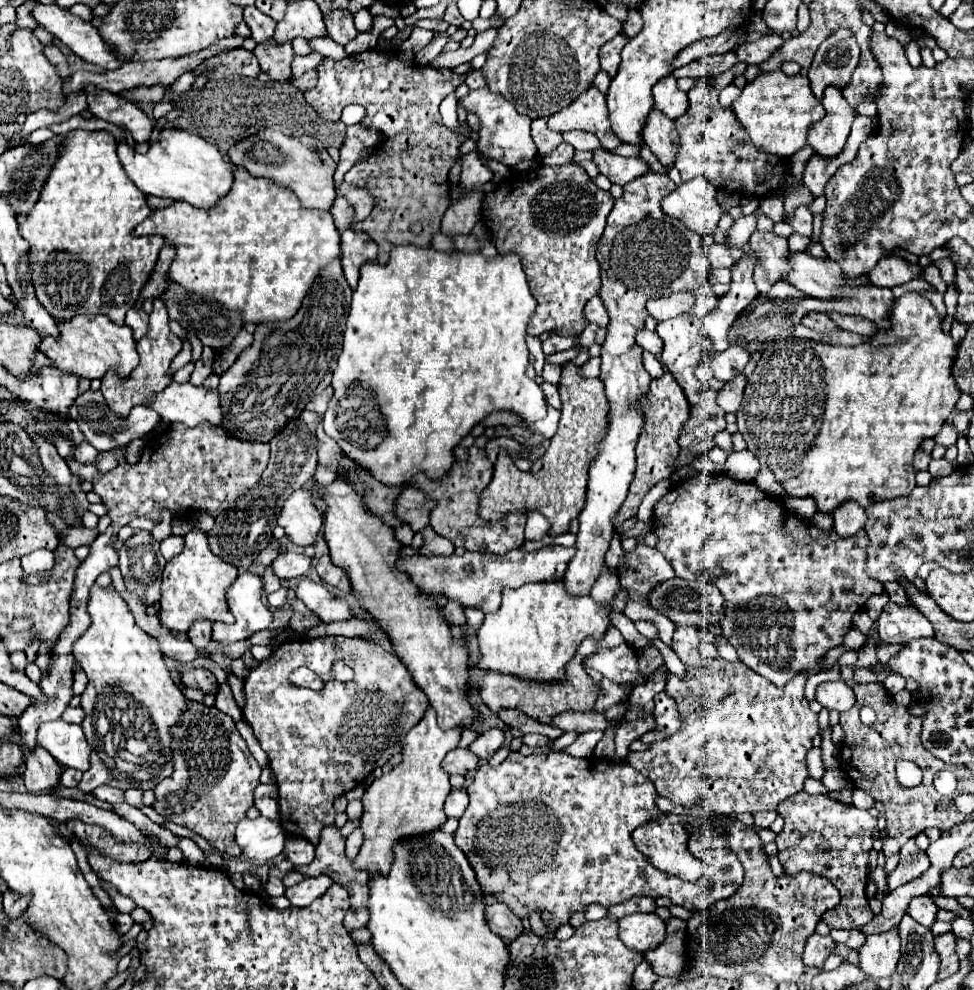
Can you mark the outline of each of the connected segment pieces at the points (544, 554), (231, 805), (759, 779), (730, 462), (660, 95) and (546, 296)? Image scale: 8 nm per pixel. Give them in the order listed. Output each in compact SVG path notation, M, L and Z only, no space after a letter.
M546 547L536 553L522 553L520 549L514 549L502 557L494 557L492 553L466 551L462 557L458 557L458 555L400 557L396 561L396 569L406 573L412 579L412 583L418 587L418 591L424 595L442 593L446 599L458 601L462 607L474 607L474 609L480 609L482 613L492 613L500 605L500 593L502 593L504 585L512 585L516 589L530 581L554 581L558 577L564 577L570 557L574 557L574 547L570 547L570 549Z
M188 699L188 705L180 715L180 723L170 727L170 735L174 771L156 785L154 809L164 819L202 835L214 849L240 855L234 841L234 827L254 805L252 795L260 783L262 767L250 755L234 719L222 713L216 705Z
M722 657L706 659L702 667L686 667L684 677L668 671L666 693L678 705L682 727L674 735L662 739L662 743L650 743L646 751L632 751L628 763L654 783L658 795L688 809L702 803L722 815L774 811L780 801L802 791L808 779L806 753L820 731L818 713L814 713L804 699L806 679L808 675L802 671L784 687L776 687L744 663L730 663Z
M746 449L740 453L730 453L726 463L724 463L724 473L736 481L752 481L760 463L758 459Z
M664 77L654 85L654 107L670 119L678 119L688 109L688 93L678 89L676 77Z
M568 163L562 167L554 167L552 175L544 175L546 171L534 169L520 179L506 181L498 187L498 191L490 191L484 197L482 205L482 221L490 231L498 253L518 253L522 259L522 267L530 285L532 295L538 301L536 313L530 319L528 333L542 335L550 329L556 329L558 335L576 335L582 333L588 325L584 317L584 307L600 291L600 265L596 261L596 247L602 237L606 217L614 205L610 191L600 189L594 179L578 165Z

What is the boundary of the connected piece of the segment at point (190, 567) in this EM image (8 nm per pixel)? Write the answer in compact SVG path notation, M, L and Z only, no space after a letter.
M198 527L192 529L184 535L184 551L166 563L160 599L160 623L172 631L188 631L196 619L234 623L226 603L226 591L236 577L238 569L210 551L208 535Z

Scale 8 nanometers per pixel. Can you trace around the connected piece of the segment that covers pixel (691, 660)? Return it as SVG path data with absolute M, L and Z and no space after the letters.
M680 625L674 629L672 637L672 651L682 659L684 665L700 665L702 653L700 653L700 629L692 625Z

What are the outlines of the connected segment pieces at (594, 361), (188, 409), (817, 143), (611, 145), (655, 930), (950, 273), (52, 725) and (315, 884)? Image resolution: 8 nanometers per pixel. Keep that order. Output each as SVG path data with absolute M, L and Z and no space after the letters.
M600 357L590 358L584 363L584 367L582 367L582 375L586 375L586 377L598 377L600 375L600 366Z
M172 381L164 391L152 393L148 397L148 407L154 409L162 421L180 421L188 427L200 425L200 421L218 425L218 391L206 391L204 387L194 387L190 383Z
M834 85L826 87L822 105L826 109L826 117L810 127L808 145L812 145L818 155L834 157L842 151L846 143L846 137L854 121L854 109L842 95L842 89Z
M590 85L586 89L586 93L582 93L568 107L554 113L554 117L548 119L548 125L550 125L550 129L560 131L560 133L570 131L570 129L592 131L598 137L598 141L602 143L602 147L608 151L622 145L622 141L610 129L606 97L594 85Z
M632 913L620 921L620 939L626 947L642 951L652 949L664 937L664 921L656 913Z
M938 259L938 261L932 261L932 265L936 265L942 273L942 279L948 283L948 285L954 285L954 265L950 259Z
M62 719L42 723L38 729L38 743L60 763L72 769L86 771L90 767L90 747L80 725Z
M318 875L318 877L306 877L304 881L300 881L298 885L292 885L286 889L286 897L294 907L308 907L314 899L322 897L328 887L334 881L328 875Z

